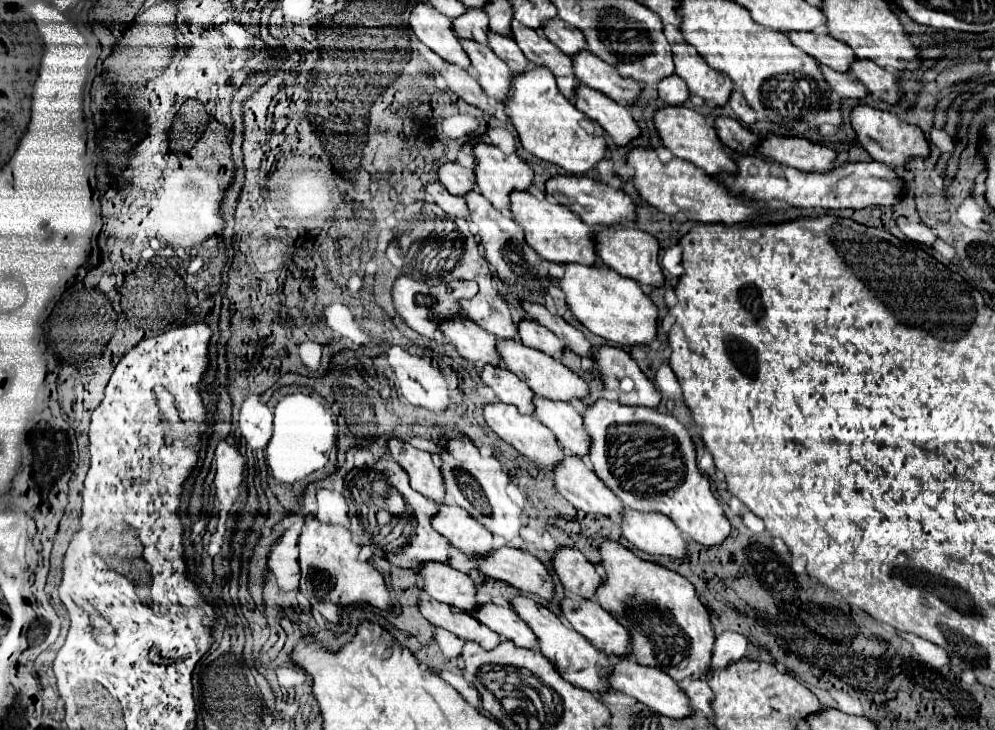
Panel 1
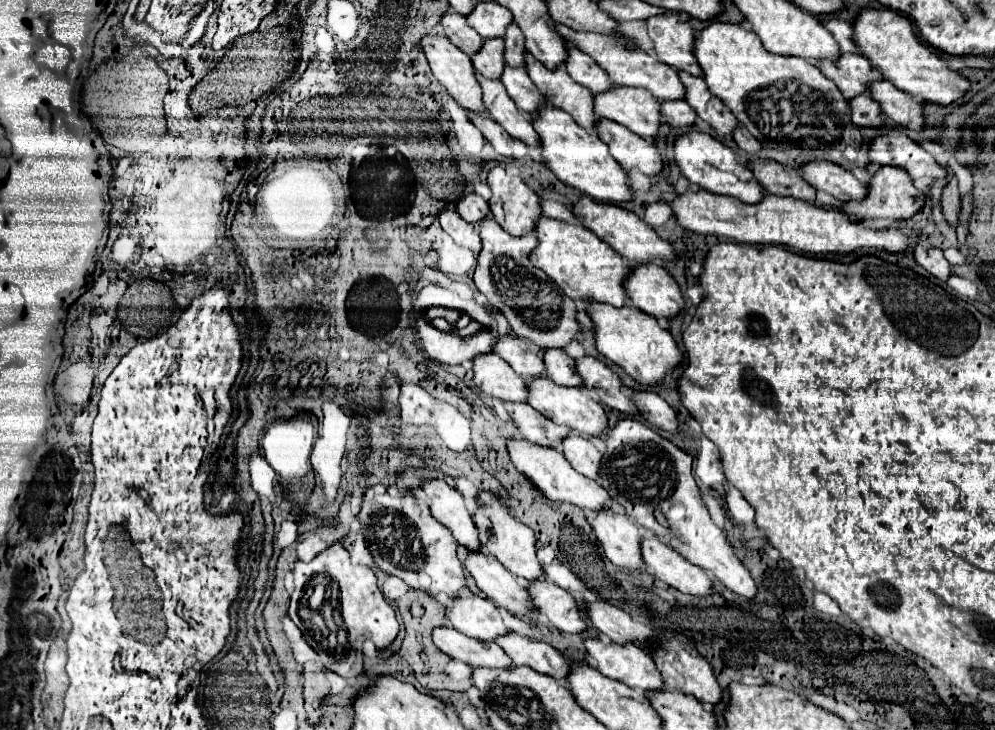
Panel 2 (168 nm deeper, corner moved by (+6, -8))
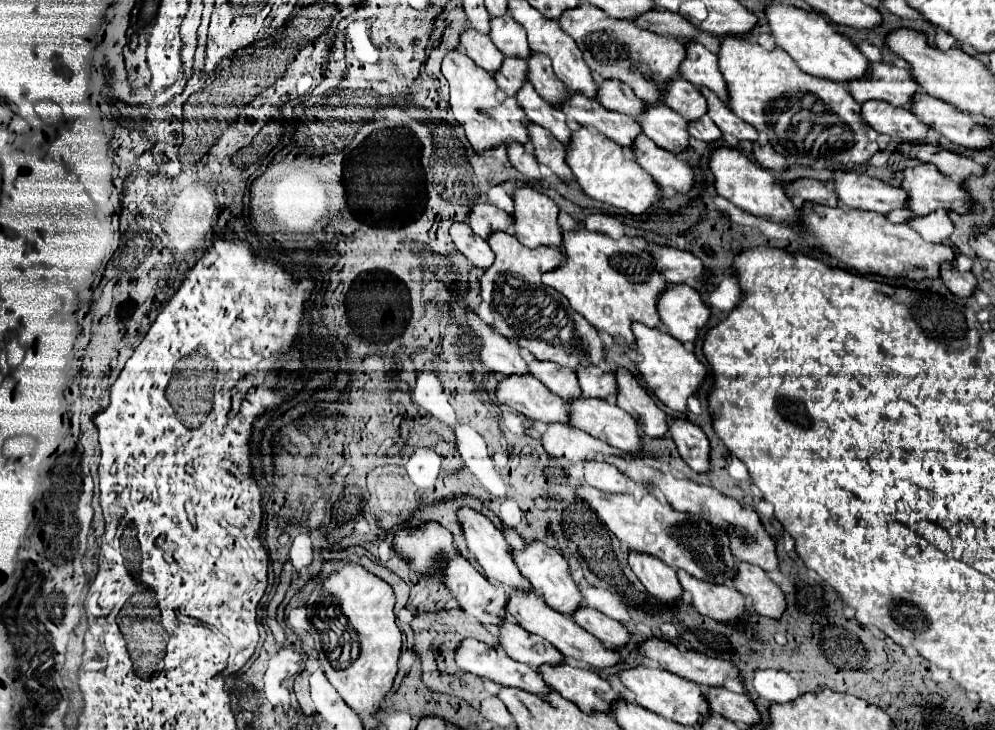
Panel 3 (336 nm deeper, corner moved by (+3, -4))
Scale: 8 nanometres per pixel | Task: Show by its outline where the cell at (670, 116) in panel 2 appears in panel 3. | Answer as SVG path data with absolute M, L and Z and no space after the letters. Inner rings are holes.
M709 116L701 118L699 122L691 122L691 124L689 124L689 134L691 134L693 138L697 138L697 140L707 142L707 144L713 144L713 142L721 140L721 136L723 136L721 130L715 126L715 122L713 122Z

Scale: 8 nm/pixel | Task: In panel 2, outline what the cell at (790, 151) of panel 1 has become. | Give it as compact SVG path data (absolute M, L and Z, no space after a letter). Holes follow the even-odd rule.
M828 160L802 164L798 170L802 172L802 178L810 186L814 186L816 190L824 190L824 192L832 194L840 202L858 200L866 192L866 186L860 180L856 180L842 166L838 166L834 162L828 162Z

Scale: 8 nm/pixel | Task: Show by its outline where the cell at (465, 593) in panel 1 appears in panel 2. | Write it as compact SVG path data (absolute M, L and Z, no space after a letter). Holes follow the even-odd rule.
M464 592L454 596L446 606L448 626L476 640L494 640L508 632L498 608L482 596Z

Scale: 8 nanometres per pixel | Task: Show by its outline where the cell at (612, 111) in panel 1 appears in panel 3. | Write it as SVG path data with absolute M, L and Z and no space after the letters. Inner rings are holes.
M645 134L635 140L633 154L641 168L651 174L659 186L673 188L679 194L687 194L695 186L691 166L675 154L667 154L667 150L655 146L655 142L651 142Z

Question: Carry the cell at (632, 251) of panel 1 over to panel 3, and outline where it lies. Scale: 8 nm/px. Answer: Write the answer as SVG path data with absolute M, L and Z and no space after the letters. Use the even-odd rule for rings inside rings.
M671 284L659 298L657 310L667 332L679 342L695 342L699 330L707 326L711 318L709 306L701 300L699 292L687 284Z

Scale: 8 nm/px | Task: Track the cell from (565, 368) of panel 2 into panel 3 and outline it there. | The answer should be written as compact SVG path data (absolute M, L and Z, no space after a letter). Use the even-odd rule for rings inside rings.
M579 368L577 374L585 398L609 398L617 394L613 372L605 372L601 368Z

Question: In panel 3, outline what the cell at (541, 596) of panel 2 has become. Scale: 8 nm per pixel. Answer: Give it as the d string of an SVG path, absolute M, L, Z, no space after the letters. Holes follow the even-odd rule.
M581 608L577 614L573 614L573 620L591 632L595 638L599 638L607 648L625 648L631 642L631 632L619 624L617 620L607 618L605 614L593 610L593 608Z

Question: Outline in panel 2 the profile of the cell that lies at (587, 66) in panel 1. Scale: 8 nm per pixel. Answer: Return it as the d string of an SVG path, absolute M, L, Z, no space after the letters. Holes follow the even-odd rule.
M612 86L612 90L594 94L594 112L600 118L612 118L650 140L656 136L662 122L658 108L658 100L644 88Z

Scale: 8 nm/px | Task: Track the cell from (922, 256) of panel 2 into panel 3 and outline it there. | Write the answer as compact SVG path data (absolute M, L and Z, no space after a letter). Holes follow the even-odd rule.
M943 266L941 280L959 298L969 298L975 292L975 288L977 288L977 278L971 272L961 274L953 266Z

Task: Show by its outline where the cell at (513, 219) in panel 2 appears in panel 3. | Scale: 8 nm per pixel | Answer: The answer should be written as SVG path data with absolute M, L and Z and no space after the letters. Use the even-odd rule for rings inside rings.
M519 188L515 200L515 238L529 248L555 246L563 248L563 230L557 224L559 206L535 188Z

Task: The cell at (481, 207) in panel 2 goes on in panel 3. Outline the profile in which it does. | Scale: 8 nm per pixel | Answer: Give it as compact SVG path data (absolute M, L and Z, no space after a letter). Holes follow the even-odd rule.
M477 204L469 216L473 232L479 234L483 240L487 240L491 232L509 232L511 222L513 222L511 214L499 210L493 204Z

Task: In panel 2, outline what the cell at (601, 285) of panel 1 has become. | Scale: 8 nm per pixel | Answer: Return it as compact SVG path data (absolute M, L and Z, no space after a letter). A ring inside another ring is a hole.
M586 302L586 312L594 324L594 340L596 348L602 356L610 358L614 364L624 368L636 382L640 384L658 384L662 378L680 364L682 354L670 336L668 330L664 330L658 320L642 310L636 310L632 306L614 308L610 304L602 302Z

